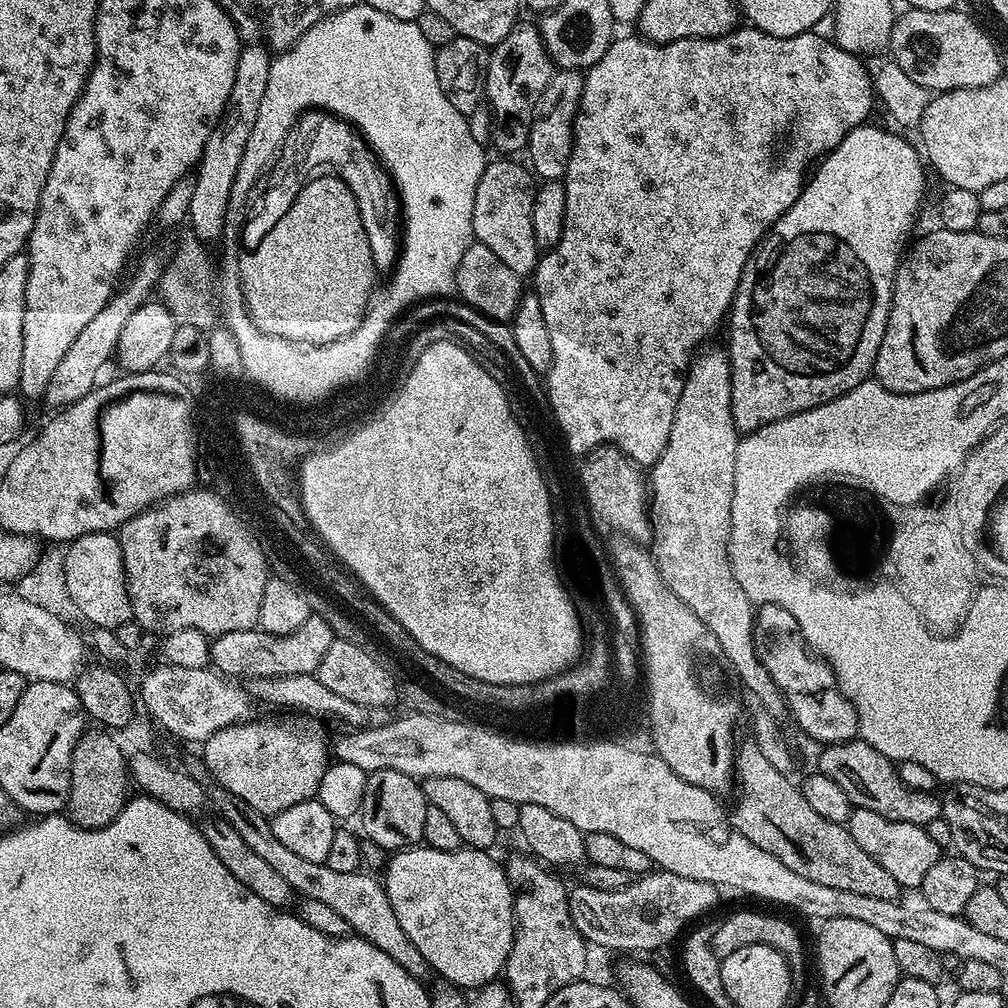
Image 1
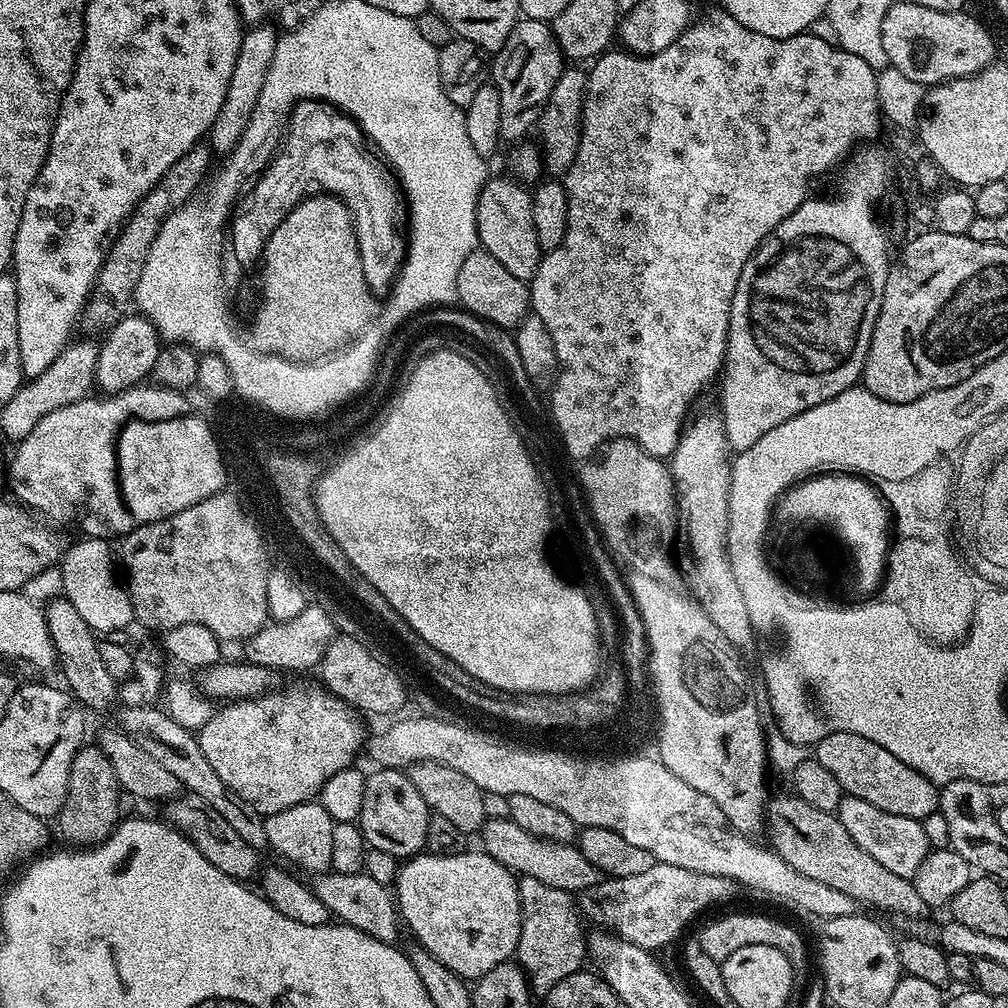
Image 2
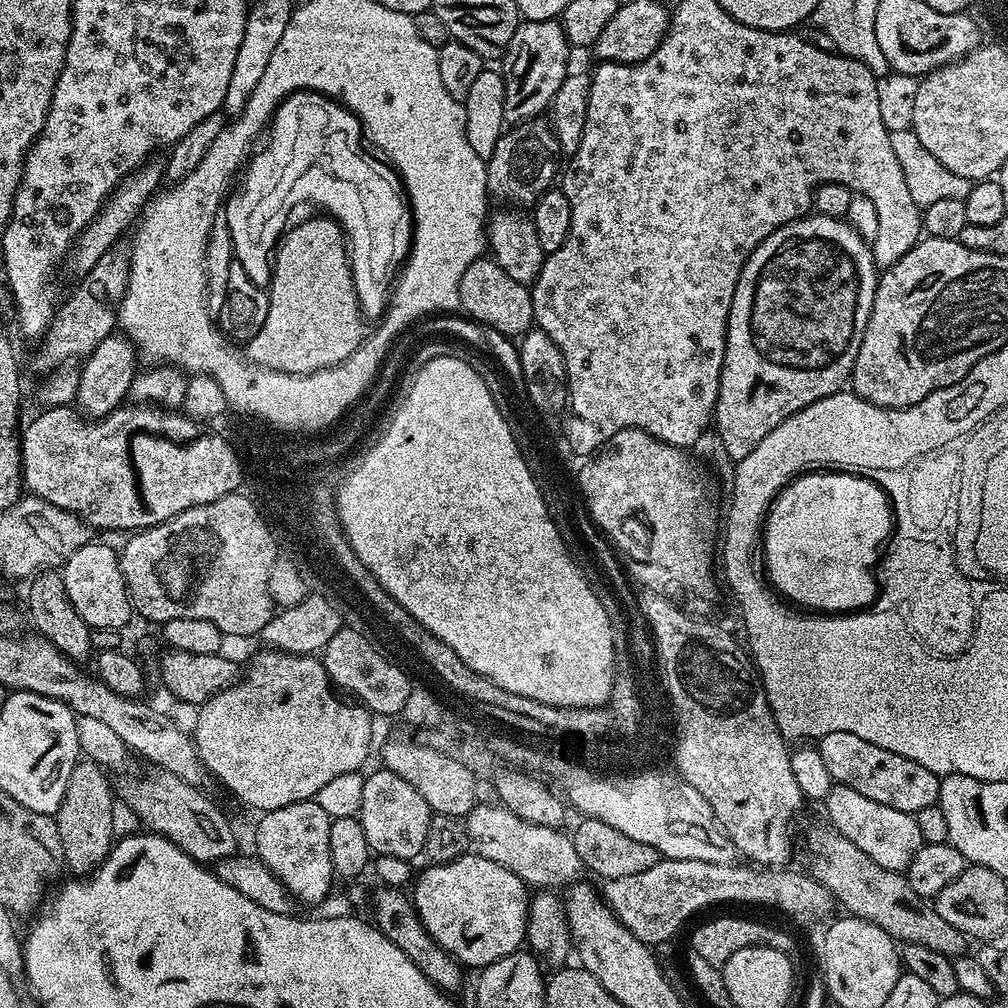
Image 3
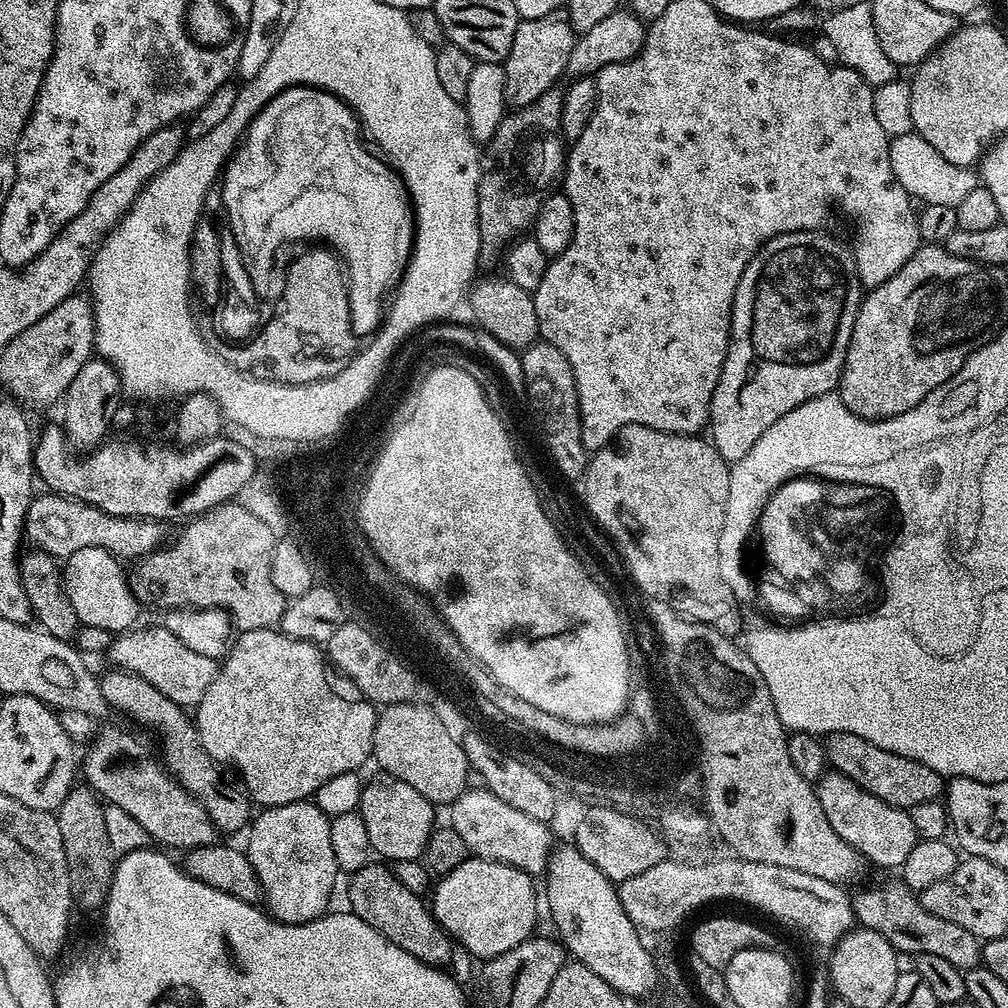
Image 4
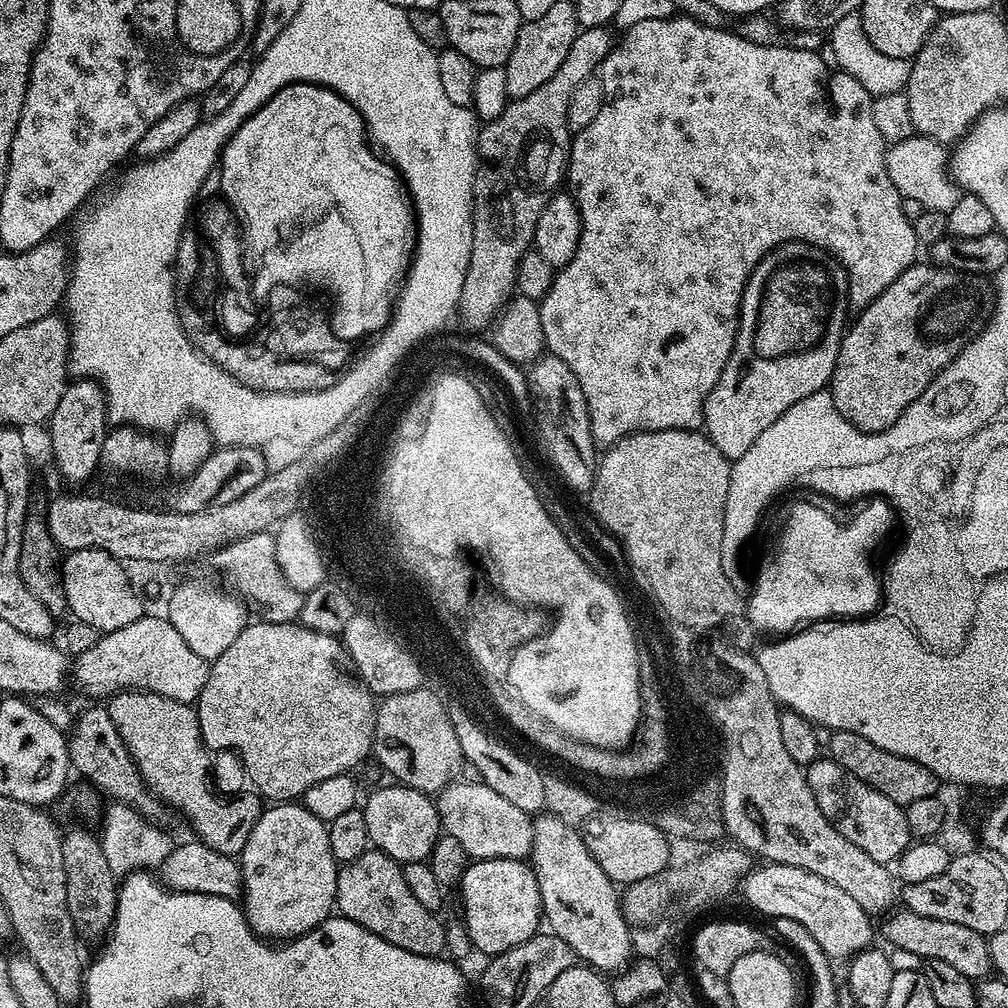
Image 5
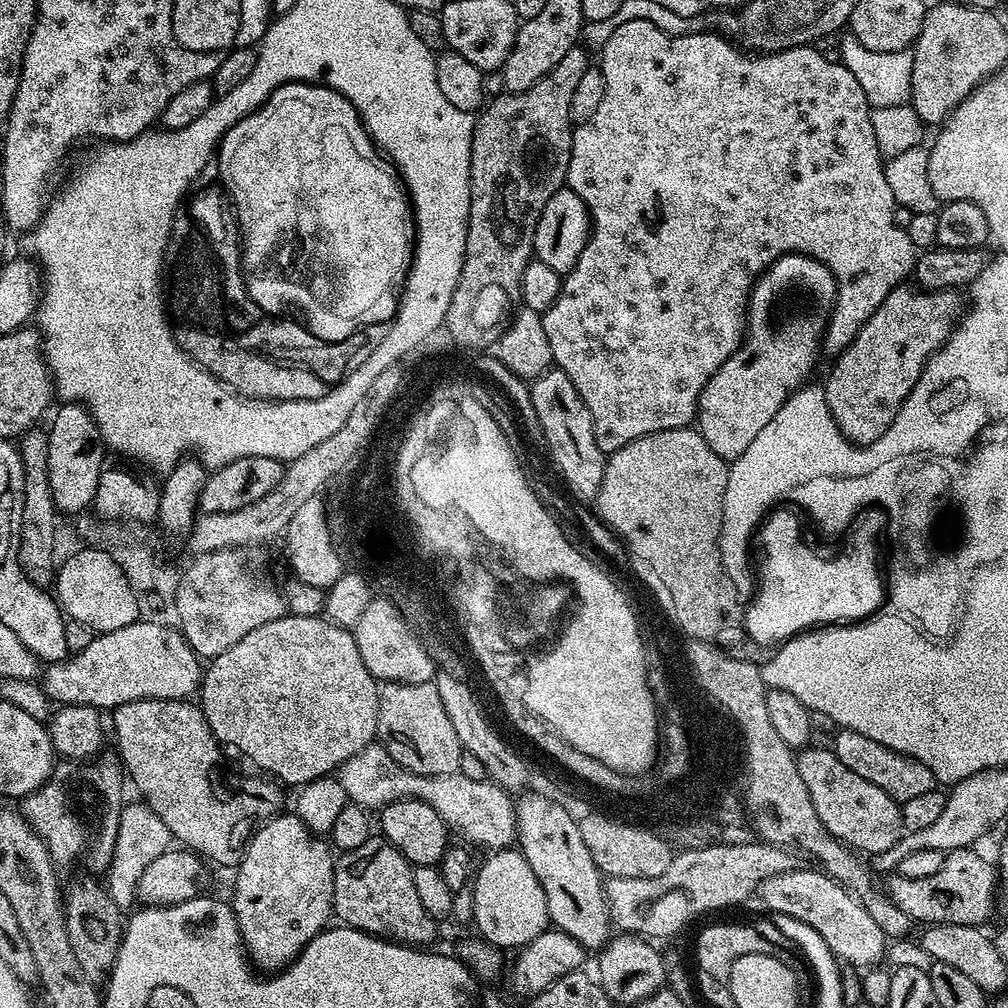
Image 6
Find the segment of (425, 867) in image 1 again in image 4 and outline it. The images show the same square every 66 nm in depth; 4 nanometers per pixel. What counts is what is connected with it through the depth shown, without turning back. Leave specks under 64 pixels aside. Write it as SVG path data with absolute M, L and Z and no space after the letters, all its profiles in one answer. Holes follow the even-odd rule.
M469 858L458 870L450 870L435 881L430 899L432 916L459 947L461 944L470 955L485 962L513 950L533 935L536 888L532 884L533 877L514 866Z

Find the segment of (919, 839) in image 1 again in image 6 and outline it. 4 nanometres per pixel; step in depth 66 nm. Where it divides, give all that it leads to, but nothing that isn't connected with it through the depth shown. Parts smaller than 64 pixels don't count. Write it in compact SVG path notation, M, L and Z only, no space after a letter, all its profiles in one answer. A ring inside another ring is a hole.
M828 746L803 749L796 756L796 765L802 782L806 782L806 790L810 790L810 802L814 802L814 810L818 810L824 831L860 854L881 852L894 846L902 834L900 805L886 794L886 790L878 790L874 782L866 782L866 778L858 778L854 770L842 766Z

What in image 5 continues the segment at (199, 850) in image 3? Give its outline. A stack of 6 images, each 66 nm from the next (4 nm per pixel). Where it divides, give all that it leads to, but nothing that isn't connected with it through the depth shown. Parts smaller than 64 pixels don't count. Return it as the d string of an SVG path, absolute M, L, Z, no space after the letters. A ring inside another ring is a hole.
M107 707L88 708L75 717L74 723L66 736L68 742L68 762L77 777L83 778L109 801L129 804L149 821L159 821L159 816L166 812L159 796L148 787L142 778L126 742L118 734L118 726L110 718Z

